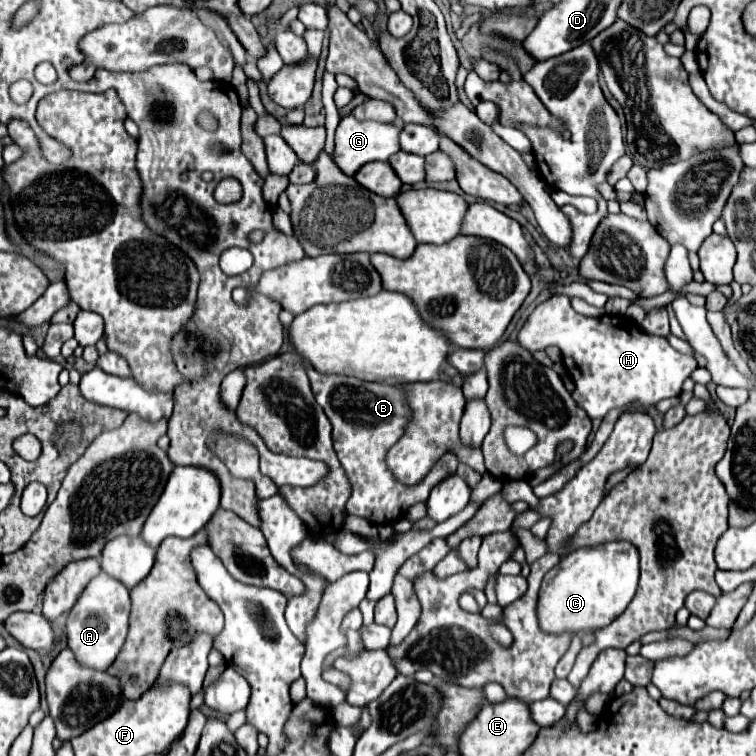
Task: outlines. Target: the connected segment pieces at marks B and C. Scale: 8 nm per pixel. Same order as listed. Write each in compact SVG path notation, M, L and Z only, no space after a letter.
M310 365L306 367L306 371L314 397L332 423L334 451L352 487L350 499L346 503L346 511L350 515L364 517L372 525L390 525L396 519L404 517L410 505L426 501L432 487L444 477L450 477L448 473L456 473L458 459L452 451L446 451L444 457L440 457L432 465L428 475L416 485L404 485L396 481L396 477L388 469L386 453L404 435L410 419L410 407L402 387L392 387L386 383L368 383L344 375L322 375Z
M612 541L568 553L544 575L536 607L540 629L556 635L608 627L632 601L638 587L638 575L638 549L626 541Z

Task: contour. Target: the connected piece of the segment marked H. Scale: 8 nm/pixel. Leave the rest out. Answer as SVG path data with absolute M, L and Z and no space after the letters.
M555 295L540 303L520 329L518 341L532 353L546 349L546 345L556 345L562 351L564 365L576 383L572 397L590 419L602 419L610 409L626 407L628 403L636 403L638 411L646 411L648 405L676 397L682 391L684 379L698 367L692 357L672 349L666 337L640 331L638 323L630 317L586 317L576 313L564 295Z

